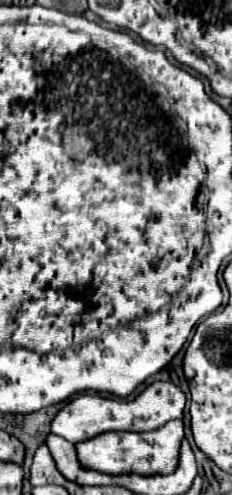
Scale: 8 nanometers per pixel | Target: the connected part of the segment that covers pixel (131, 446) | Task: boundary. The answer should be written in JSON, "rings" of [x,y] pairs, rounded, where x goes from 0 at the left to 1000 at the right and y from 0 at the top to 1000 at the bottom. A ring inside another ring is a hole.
{"rings":[[[737,848],[711,861],[659,869],[659,873],[461,873],[427,877],[392,889],[332,897],[332,921],[341,933],[418,954],[453,958],[737,958],[763,945],[772,929],[772,901],[789,889],[789,848]]]}

